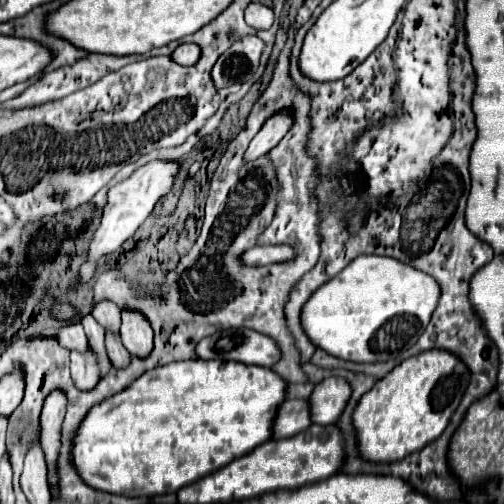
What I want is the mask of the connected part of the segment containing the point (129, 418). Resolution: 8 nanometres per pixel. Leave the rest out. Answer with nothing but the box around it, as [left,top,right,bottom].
[74,360,286,496]

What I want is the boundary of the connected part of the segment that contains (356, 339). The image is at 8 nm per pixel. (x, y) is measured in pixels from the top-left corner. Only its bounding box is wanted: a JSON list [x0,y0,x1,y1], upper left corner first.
[302,256,440,362]

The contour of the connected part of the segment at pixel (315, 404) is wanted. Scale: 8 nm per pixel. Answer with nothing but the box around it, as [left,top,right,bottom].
[310,376,352,424]

